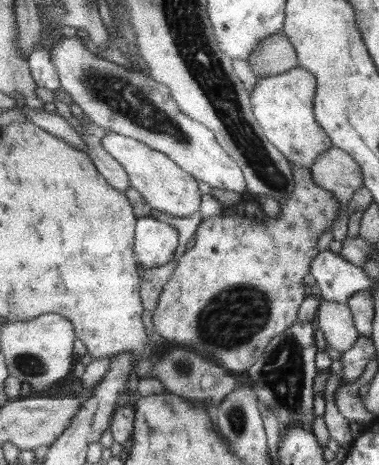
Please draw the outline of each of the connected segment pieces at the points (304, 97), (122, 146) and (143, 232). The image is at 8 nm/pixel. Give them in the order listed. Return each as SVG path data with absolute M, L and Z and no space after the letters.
M290 68L273 76L261 77L249 92L252 113L265 138L294 166L311 168L317 156L325 153L332 144L318 127L312 113L315 79L304 68Z
M109 131L102 140L109 154L124 166L131 186L156 210L170 214L172 217L185 218L199 208L197 184L189 172L181 168L167 154L151 148L140 140Z
M154 214L138 218L136 238L136 259L145 269L163 266L176 258L175 252L177 252L177 248L179 248L179 232L177 232L175 226L157 220Z

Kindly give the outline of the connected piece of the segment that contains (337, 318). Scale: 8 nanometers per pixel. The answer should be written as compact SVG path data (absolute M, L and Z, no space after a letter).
M321 300L318 303L316 317L325 342L331 348L340 353L351 348L359 334L345 303Z

